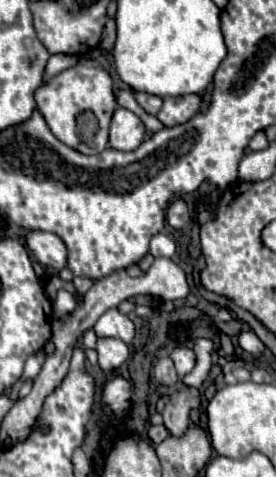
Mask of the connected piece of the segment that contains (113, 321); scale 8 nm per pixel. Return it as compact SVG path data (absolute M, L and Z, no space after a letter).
M117 308L107 310L97 324L93 326L93 330L97 332L97 336L113 336L113 338L121 338L125 344L129 344L135 336L135 324L131 322L131 318L123 312L119 312Z

